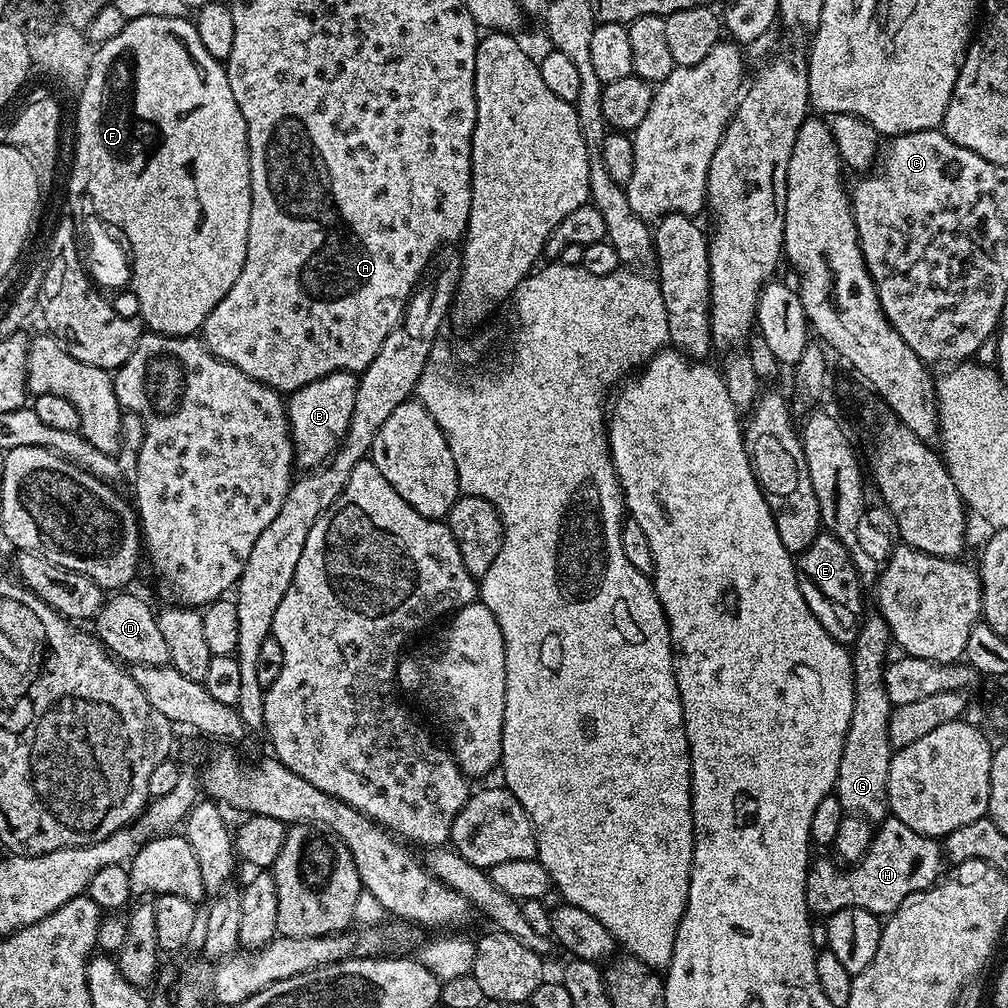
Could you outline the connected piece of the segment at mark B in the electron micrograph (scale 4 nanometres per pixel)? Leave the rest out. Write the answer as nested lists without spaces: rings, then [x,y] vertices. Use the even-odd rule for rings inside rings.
[[[332,372],[318,378],[287,397],[288,430],[292,438],[294,460],[304,470],[317,469],[329,463],[333,452],[341,445],[341,440],[350,426],[354,412],[357,373]]]

